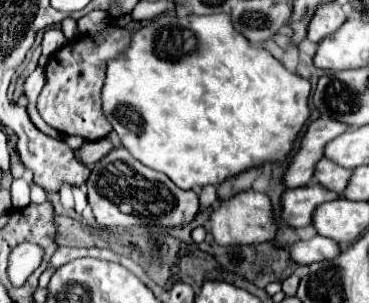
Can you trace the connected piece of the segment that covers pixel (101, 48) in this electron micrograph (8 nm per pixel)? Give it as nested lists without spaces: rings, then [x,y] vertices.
[[[107,27],[95,35],[77,35],[75,41],[69,41],[69,45],[65,45],[57,53],[53,53],[53,57],[49,57],[49,63],[45,67],[47,83],[37,101],[37,109],[47,125],[57,129],[61,135],[79,135],[87,141],[97,141],[97,139],[107,137],[107,133],[111,131],[111,125],[109,121],[105,121],[101,113],[101,85],[105,79],[105,65],[109,59],[117,57],[121,51],[129,47],[129,37],[131,37],[131,31],[127,29]]]

